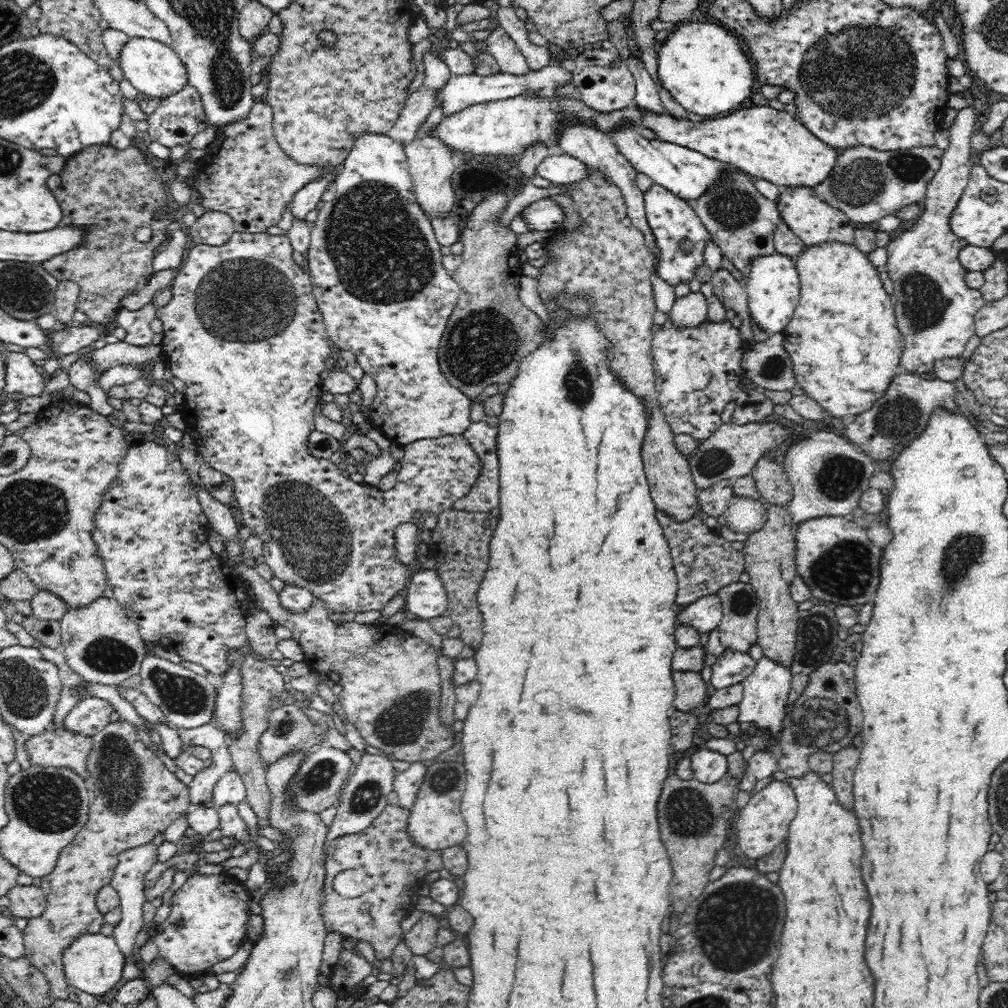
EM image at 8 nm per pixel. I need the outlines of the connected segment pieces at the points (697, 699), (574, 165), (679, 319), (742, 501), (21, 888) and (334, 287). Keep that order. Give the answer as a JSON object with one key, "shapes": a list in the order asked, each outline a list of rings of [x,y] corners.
{"shapes":[[[[673,671],[675,684],[673,706],[682,712],[693,712],[708,698],[711,687],[696,671]]],[[[568,153],[548,155],[537,167],[537,175],[554,183],[554,185],[572,185],[588,178],[592,173],[590,167]]],[[[690,291],[682,297],[678,297],[672,310],[668,313],[668,319],[678,327],[693,327],[707,321],[708,301],[704,294]]],[[[734,495],[724,512],[726,525],[737,533],[752,534],[761,530],[767,520],[767,508],[763,500]]],[[[14,885],[7,896],[11,900],[9,908],[16,918],[36,918],[44,912],[47,905],[47,896],[35,885]]],[[[364,132],[356,138],[348,158],[344,159],[343,169],[340,176],[336,178],[336,196],[331,202],[325,203],[318,212],[315,225],[311,228],[311,239],[309,249],[306,252],[306,271],[310,275],[312,294],[316,297],[317,305],[322,312],[324,328],[327,330],[329,339],[334,342],[340,350],[348,350],[356,356],[363,374],[374,378],[377,392],[371,406],[371,420],[375,427],[383,432],[390,441],[405,446],[423,438],[438,438],[450,434],[463,434],[471,423],[471,403],[473,399],[467,397],[461,390],[458,390],[444,376],[440,370],[439,363],[439,342],[444,334],[444,328],[448,325],[452,311],[458,306],[459,297],[462,295],[460,285],[451,277],[442,265],[441,244],[435,237],[435,232],[424,211],[416,200],[411,182],[411,175],[405,155],[404,145],[392,140],[387,134],[374,134]]]]}

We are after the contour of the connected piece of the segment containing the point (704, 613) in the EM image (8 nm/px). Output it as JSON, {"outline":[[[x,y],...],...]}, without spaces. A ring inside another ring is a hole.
{"outline":[[[718,594],[704,595],[684,610],[677,611],[676,626],[680,623],[693,626],[698,632],[709,633],[720,624],[723,617],[722,603]]]}

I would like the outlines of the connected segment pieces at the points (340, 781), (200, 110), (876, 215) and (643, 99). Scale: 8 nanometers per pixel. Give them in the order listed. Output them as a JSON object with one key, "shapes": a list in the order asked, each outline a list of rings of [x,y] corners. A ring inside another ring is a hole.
{"shapes":[[[[327,745],[314,749],[300,764],[300,770],[288,784],[286,793],[293,798],[293,802],[300,809],[312,811],[312,813],[320,813],[332,805],[337,805],[340,792],[346,784],[348,772],[352,768],[352,759],[348,756],[348,753]]],[[[190,84],[176,95],[162,99],[159,108],[149,116],[147,122],[149,140],[170,149],[186,146],[209,125],[201,95]]],[[[856,145],[839,154],[832,174],[811,189],[822,202],[841,210],[852,222],[876,222],[888,214],[896,214],[902,207],[921,204],[928,182],[940,169],[942,155],[943,151],[935,146],[881,151]]],[[[632,57],[628,58],[627,62],[636,85],[636,95],[633,105],[641,110],[648,110],[653,113],[666,113],[666,109],[664,109],[659,96],[657,83],[646,71],[644,62],[641,59],[637,60],[637,58]]]]}

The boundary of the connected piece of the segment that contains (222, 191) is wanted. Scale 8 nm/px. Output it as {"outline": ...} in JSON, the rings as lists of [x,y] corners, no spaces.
{"outline":[[[264,100],[256,102],[244,119],[230,122],[218,128],[218,138],[206,148],[205,155],[195,162],[194,188],[200,192],[204,211],[218,211],[229,214],[235,230],[243,233],[266,233],[268,228],[278,226],[286,205],[293,200],[300,187],[308,186],[322,178],[327,170],[318,166],[306,166],[288,156],[279,145],[273,127],[273,111]]]}

